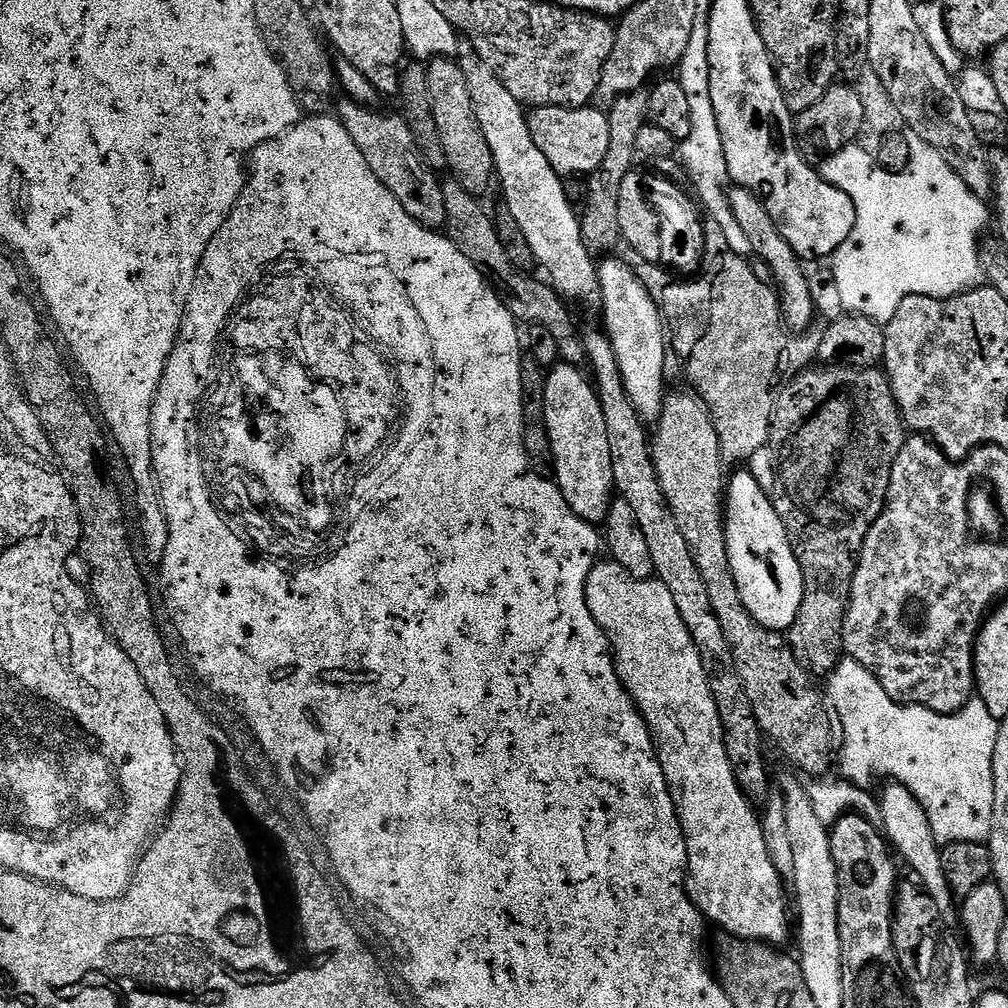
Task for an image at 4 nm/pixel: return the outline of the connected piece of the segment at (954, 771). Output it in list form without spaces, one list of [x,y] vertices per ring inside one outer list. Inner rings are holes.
[[[851,658],[841,659],[836,669],[827,677],[826,683],[826,696],[834,709],[839,731],[840,728],[844,731],[844,749],[841,752],[839,749],[838,752],[839,775],[843,779],[868,790],[872,788],[872,779],[877,772],[886,777],[886,780],[905,786],[923,806],[935,840],[944,836],[944,845],[987,841],[993,826],[993,756],[1000,725],[990,714],[990,710],[986,710],[986,702],[973,698],[965,708],[950,715],[938,714],[934,710],[919,708],[913,704],[899,704],[897,700],[890,698],[890,694],[886,694],[886,690],[882,690],[878,678],[874,678],[870,670]]]

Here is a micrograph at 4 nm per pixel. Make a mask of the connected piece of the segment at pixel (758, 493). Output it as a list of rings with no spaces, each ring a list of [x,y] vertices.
[[[748,470],[731,473],[726,484],[724,533],[730,554],[730,570],[742,594],[746,610],[762,626],[784,634],[794,626],[804,597],[804,575],[788,539],[788,531],[776,513],[773,497],[762,490]]]

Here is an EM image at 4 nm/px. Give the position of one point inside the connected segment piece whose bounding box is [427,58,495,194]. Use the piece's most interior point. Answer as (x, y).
(469, 157)

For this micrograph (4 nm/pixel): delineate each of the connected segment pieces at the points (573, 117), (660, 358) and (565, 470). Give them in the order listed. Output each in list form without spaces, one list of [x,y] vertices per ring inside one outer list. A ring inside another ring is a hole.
[[[542,107],[529,113],[532,138],[560,177],[587,177],[597,171],[606,158],[610,148],[610,119],[605,111],[600,112],[595,108]]]
[[[615,256],[605,257],[598,265],[600,310],[604,312],[604,330],[617,355],[619,373],[636,413],[645,423],[659,421],[663,402],[664,370],[668,368],[666,329],[653,293],[633,270]]]
[[[557,363],[546,376],[546,394],[544,395],[544,425],[552,447],[551,467],[556,468],[554,483],[566,498],[570,510],[578,514],[588,524],[600,526],[608,519],[614,499],[614,470],[610,458],[610,438],[606,434],[606,418],[602,414],[600,399],[596,397],[593,381],[580,373],[575,364]]]

